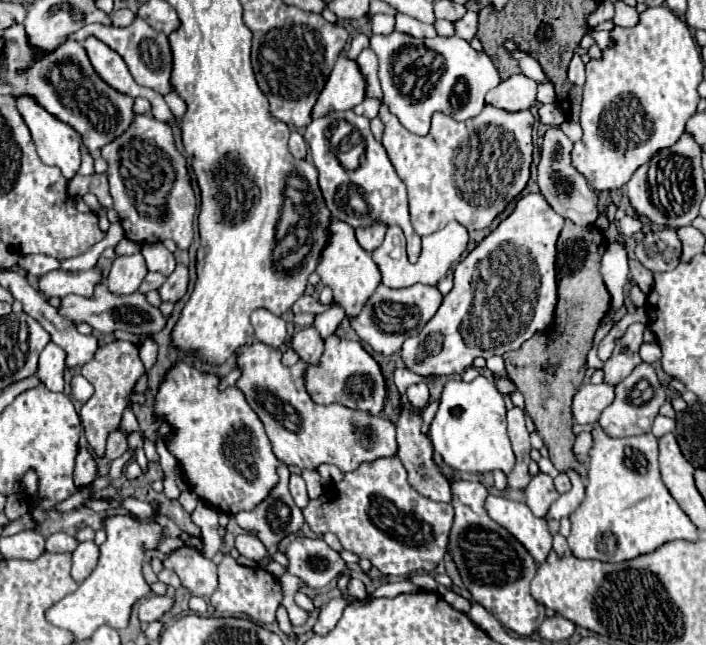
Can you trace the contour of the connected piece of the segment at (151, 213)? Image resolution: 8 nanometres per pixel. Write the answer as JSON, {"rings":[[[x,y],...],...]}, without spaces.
{"rings":[[[136,115],[132,125],[116,137],[112,143],[102,147],[102,157],[108,163],[108,185],[114,199],[114,209],[120,215],[120,223],[126,231],[126,237],[138,243],[158,243],[164,239],[176,241],[178,249],[188,249],[194,241],[194,213],[196,213],[196,195],[190,183],[184,155],[174,145],[174,133],[168,123],[160,123],[150,115]]]}

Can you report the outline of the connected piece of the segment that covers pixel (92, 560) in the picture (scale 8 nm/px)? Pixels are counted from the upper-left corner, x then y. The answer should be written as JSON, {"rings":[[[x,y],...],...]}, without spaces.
{"rings":[[[86,541],[86,543],[78,543],[74,555],[74,563],[72,563],[72,579],[76,583],[82,583],[96,567],[98,563],[98,545],[94,541]]]}

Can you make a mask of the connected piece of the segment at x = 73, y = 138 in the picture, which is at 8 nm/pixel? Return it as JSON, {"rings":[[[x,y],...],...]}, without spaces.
{"rings":[[[18,97],[16,105],[18,105],[18,111],[22,113],[22,117],[32,133],[32,139],[34,139],[40,159],[46,165],[58,167],[62,171],[62,175],[70,181],[78,173],[78,167],[80,167],[80,135],[70,125],[56,121],[56,117],[52,117],[48,111],[40,109],[40,105],[36,105],[36,101],[32,101],[32,97]]]}

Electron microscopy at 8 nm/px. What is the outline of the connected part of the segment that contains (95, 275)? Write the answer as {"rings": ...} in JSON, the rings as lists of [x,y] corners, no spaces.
{"rings":[[[100,267],[90,271],[50,271],[40,277],[40,291],[48,297],[66,297],[66,295],[82,295],[92,297],[96,285],[104,283],[104,275]]]}

